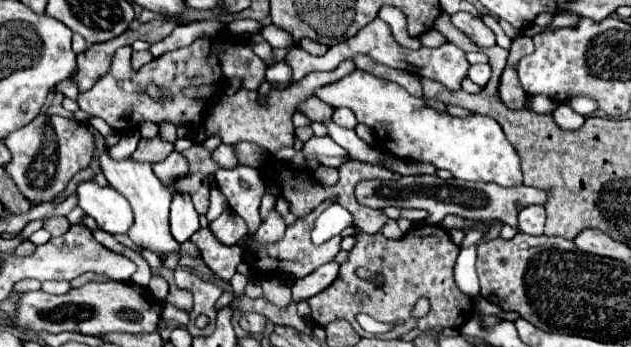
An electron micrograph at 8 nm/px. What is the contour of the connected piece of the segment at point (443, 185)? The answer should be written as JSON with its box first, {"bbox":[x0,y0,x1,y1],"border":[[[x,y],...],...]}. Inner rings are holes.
{"bbox":[356,175,546,229],"border":[[[410,175],[402,177],[398,181],[360,181],[356,185],[356,199],[360,205],[372,207],[372,209],[384,209],[384,207],[412,207],[412,209],[424,209],[430,213],[430,223],[440,223],[448,213],[456,213],[460,217],[476,217],[478,221],[486,219],[498,219],[502,223],[508,223],[510,227],[518,229],[518,213],[528,205],[544,205],[546,203],[546,191],[516,185],[516,187],[500,187],[494,183],[470,183],[460,179],[440,179],[436,175]]]}

